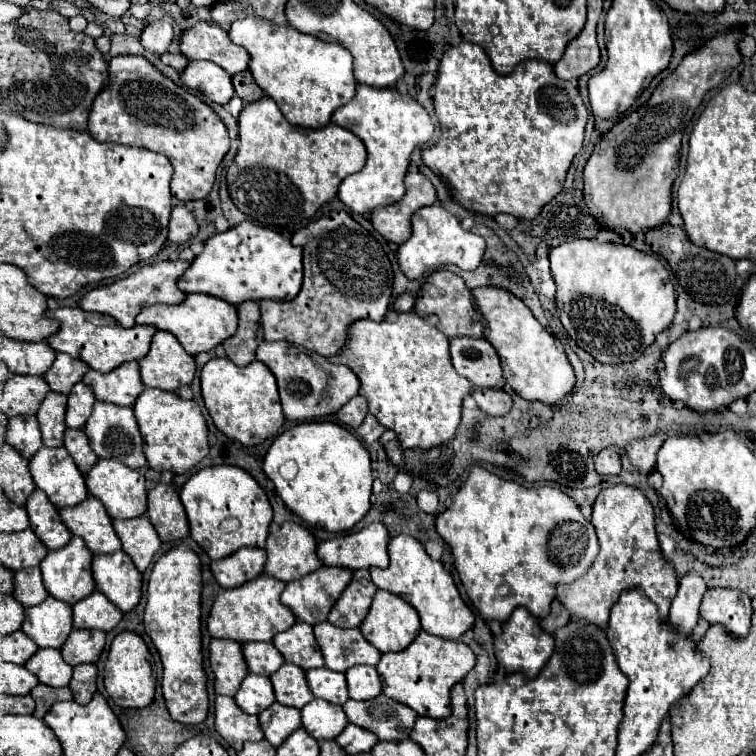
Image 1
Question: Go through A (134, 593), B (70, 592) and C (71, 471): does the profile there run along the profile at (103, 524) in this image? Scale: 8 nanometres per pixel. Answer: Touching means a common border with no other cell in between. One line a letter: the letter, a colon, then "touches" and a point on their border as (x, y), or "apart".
A: touches (107, 553)
B: touches (85, 543)
C: touches (75, 504)

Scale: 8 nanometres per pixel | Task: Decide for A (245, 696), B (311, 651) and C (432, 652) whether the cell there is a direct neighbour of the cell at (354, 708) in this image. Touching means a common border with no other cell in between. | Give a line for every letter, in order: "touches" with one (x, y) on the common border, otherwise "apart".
A: apart
B: apart
C: touches (401, 702)

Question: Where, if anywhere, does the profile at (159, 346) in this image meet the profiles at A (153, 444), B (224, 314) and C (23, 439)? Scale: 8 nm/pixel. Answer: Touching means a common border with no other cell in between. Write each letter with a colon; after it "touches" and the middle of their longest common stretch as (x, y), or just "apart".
A: touches (161, 388)
B: touches (177, 340)
C: apart

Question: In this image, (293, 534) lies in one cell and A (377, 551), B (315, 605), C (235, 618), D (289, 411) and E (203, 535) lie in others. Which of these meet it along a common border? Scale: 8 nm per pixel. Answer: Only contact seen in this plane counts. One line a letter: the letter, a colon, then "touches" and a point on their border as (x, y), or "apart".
A: touches (318, 555)
B: touches (305, 574)
C: touches (274, 577)
D: apart
E: touches (266, 539)

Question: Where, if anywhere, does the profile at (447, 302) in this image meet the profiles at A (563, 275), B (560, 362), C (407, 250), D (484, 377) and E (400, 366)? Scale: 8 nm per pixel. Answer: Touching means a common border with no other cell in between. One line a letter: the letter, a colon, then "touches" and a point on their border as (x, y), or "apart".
A: apart
B: touches (478, 312)
C: touches (434, 271)
D: touches (466, 335)
E: touches (437, 321)

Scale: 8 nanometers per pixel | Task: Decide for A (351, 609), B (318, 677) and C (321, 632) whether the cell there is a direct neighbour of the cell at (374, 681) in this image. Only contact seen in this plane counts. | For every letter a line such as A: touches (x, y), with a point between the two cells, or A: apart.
A: apart
B: touches (347, 685)
C: touches (360, 664)

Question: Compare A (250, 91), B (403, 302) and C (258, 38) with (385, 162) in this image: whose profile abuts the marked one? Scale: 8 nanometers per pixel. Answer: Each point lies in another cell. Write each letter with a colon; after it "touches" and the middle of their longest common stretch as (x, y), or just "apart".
A: apart
B: apart
C: touches (344, 104)

